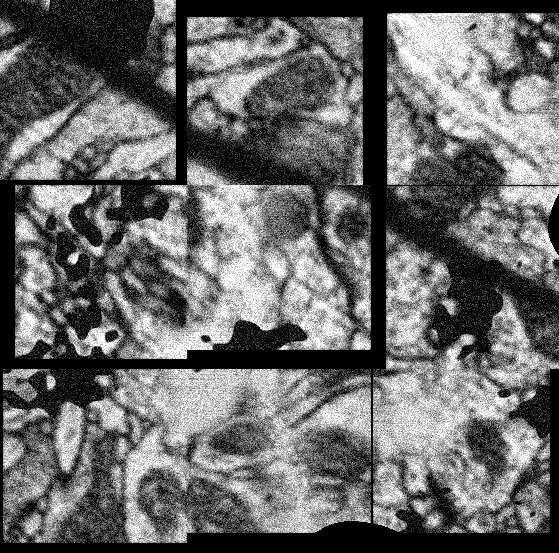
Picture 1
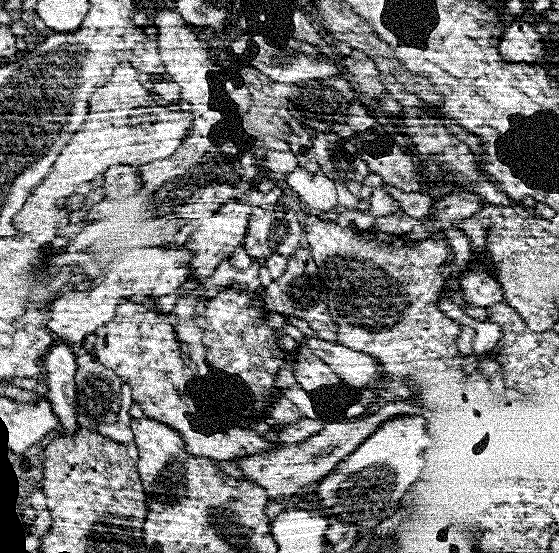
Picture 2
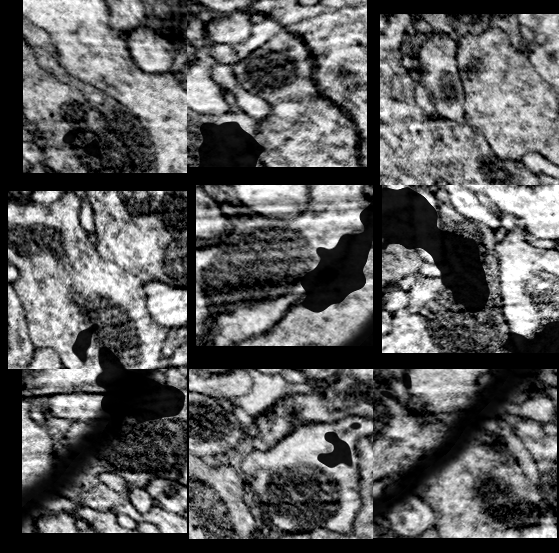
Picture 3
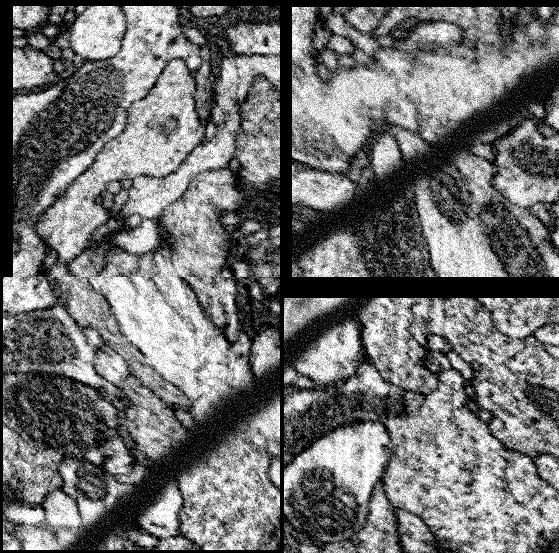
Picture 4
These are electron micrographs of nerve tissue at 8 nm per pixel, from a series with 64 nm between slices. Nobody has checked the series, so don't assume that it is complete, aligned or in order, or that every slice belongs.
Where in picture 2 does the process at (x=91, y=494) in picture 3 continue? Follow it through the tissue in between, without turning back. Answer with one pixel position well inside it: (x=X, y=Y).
(x=331, y=106)

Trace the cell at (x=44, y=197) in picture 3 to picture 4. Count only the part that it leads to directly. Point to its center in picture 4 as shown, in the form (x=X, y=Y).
(x=435, y=361)

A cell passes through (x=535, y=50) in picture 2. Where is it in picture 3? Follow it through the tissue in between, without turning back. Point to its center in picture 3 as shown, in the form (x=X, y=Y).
(x=152, y=52)

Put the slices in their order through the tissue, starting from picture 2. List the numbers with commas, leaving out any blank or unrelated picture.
2, 4, 1, 3

